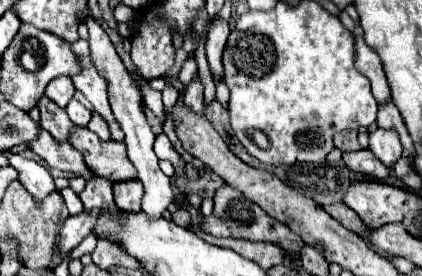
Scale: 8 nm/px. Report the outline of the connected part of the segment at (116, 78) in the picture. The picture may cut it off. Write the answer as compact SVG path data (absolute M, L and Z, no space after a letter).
M92 16L86 18L86 26L90 30L90 48L92 48L92 62L96 64L100 76L104 76L108 80L108 94L110 94L110 106L112 106L112 114L116 118L116 122L120 124L120 128L126 134L126 146L128 146L128 158L132 160L132 164L138 170L138 180L144 184L144 198L142 198L142 212L150 218L150 220L158 220L162 218L162 212L174 202L172 196L172 188L170 188L170 178L160 170L158 166L158 156L152 150L154 144L154 132L146 120L146 114L142 110L142 94L140 88L134 84L130 72L126 70L126 66L122 64L114 44L110 42L108 34L94 22Z

